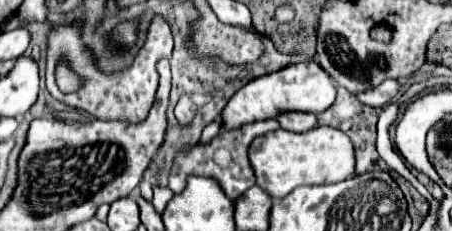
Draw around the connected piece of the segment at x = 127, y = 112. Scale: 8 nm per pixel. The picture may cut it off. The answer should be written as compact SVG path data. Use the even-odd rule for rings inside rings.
M156 16L152 26L150 26L146 44L140 50L140 54L134 58L134 64L128 72L122 72L122 74L116 74L116 76L104 76L102 72L84 70L84 72L78 74L84 80L82 88L78 88L76 92L66 94L56 84L56 62L52 62L52 34L50 34L48 64L46 64L46 88L60 102L64 102L68 106L74 106L74 108L80 108L94 118L100 118L100 120L110 120L110 118L116 120L118 118L118 120L126 120L126 122L140 122L140 120L144 120L144 116L148 116L148 108L152 106L152 100L154 100L154 94L156 94L156 88L158 88L156 62L162 60L162 58L170 60L170 56L172 56L170 28L160 16Z

